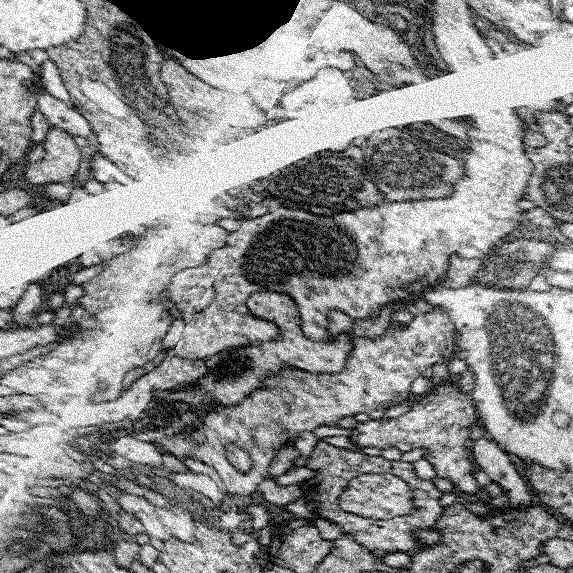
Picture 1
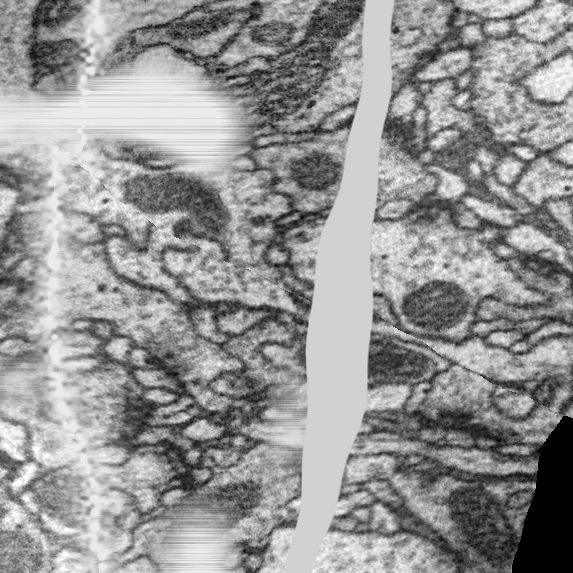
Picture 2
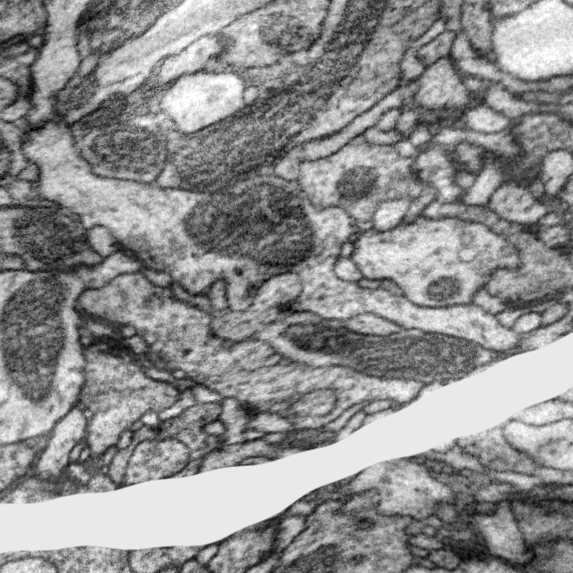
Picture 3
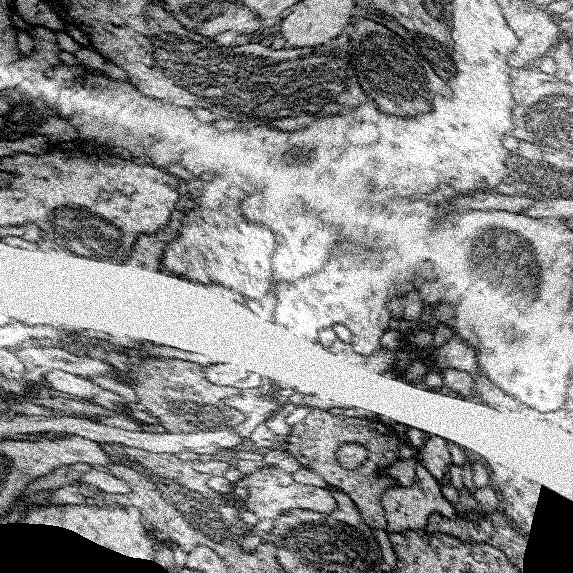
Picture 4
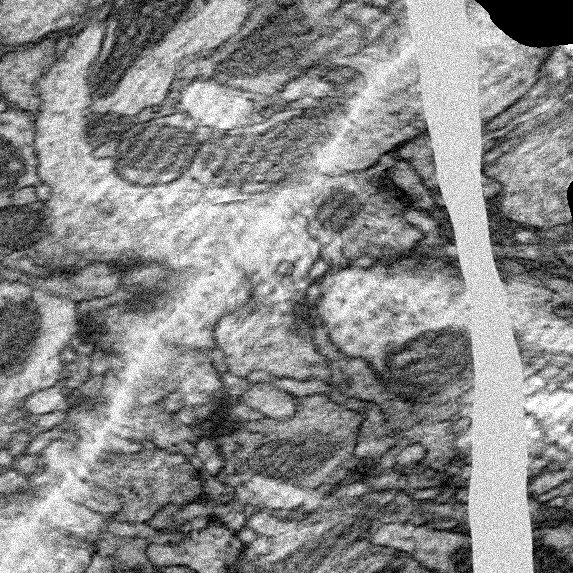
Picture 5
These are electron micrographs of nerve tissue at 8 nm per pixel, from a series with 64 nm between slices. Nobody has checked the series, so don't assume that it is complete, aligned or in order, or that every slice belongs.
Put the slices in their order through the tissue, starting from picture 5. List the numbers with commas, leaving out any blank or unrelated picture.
5, 4, 2, 1, 3

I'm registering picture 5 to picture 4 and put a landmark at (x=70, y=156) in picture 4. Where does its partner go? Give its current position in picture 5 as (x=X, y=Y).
(x=432, y=276)

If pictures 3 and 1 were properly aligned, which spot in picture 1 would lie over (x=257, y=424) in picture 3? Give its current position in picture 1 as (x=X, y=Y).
(x=278, y=474)

